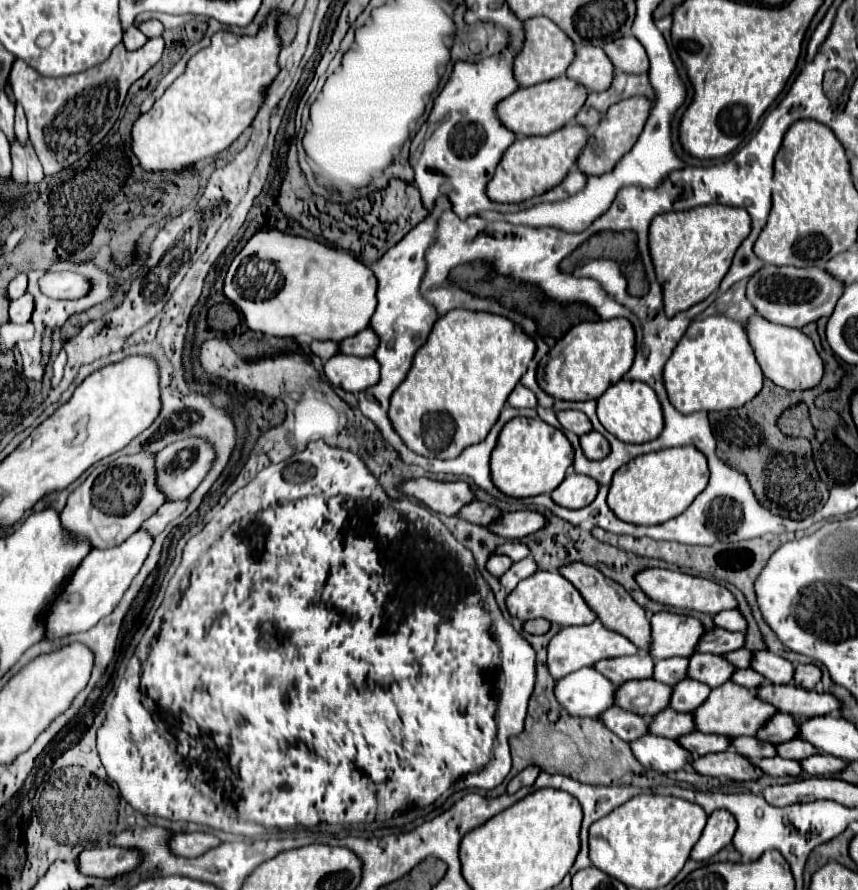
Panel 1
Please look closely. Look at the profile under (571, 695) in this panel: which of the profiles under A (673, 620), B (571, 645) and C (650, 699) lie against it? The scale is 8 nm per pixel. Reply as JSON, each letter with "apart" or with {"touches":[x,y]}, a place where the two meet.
{"A":"apart","B":{"touches":[573,670]},"C":{"touches":[613,695]}}

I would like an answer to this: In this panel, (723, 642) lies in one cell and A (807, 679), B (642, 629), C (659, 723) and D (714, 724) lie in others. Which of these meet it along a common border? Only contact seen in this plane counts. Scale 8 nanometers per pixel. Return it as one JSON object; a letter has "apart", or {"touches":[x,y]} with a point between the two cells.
{"A":"apart","B":"apart","C":"apart","D":"apart"}

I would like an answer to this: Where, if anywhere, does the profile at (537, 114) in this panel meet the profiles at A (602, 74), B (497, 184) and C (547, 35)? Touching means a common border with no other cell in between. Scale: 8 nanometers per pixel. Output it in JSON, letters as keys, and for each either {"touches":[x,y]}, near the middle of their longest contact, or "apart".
{"A":{"touches":[577,82]},"B":{"touches":[546,134]},"C":{"touches":[541,82]}}

